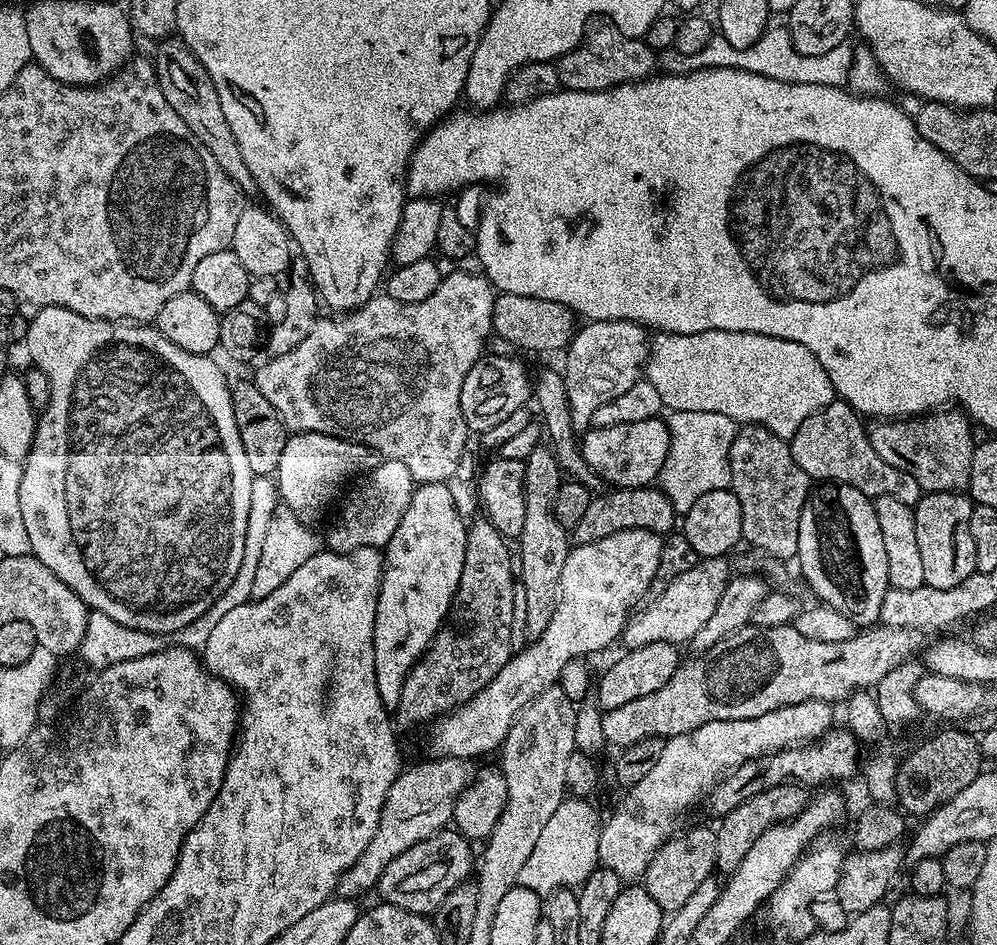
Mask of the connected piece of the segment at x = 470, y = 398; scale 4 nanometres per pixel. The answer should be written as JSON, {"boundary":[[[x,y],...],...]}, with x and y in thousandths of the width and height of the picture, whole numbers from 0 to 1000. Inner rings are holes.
{"boundary":[[[486,376],[467,396],[467,404],[463,404],[463,442],[467,447],[470,458],[483,459],[491,455],[491,451],[499,451],[516,434],[527,431],[535,418],[535,403],[530,402],[530,394],[517,381],[517,376]]]}

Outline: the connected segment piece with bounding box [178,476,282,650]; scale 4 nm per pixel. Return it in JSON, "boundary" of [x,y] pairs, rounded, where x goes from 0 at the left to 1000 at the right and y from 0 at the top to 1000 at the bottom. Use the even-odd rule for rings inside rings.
{"boundary":[[[259,504],[253,509],[251,519],[251,548],[247,548],[245,553],[245,577],[243,578],[243,595],[237,598],[235,612],[230,614],[229,619],[224,622],[219,632],[211,641],[209,648],[203,650],[203,654],[190,656],[186,665],[180,666],[179,677],[180,685],[192,686],[194,688],[204,687],[207,675],[211,675],[211,667],[219,662],[219,657],[224,654],[230,646],[235,646],[235,641],[243,641],[248,635],[253,634],[253,624],[255,622],[255,611],[259,604],[259,594],[265,581],[267,564],[271,558],[271,548],[276,538],[282,537],[280,515],[273,504]]]}

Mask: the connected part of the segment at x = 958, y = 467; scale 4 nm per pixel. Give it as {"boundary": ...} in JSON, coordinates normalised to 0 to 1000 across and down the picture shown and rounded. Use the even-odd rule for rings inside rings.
{"boundary":[[[936,434],[925,440],[883,444],[871,453],[873,472],[893,493],[909,497],[921,510],[924,522],[967,521],[973,510],[973,489],[980,462],[975,462],[976,446],[963,434]]]}

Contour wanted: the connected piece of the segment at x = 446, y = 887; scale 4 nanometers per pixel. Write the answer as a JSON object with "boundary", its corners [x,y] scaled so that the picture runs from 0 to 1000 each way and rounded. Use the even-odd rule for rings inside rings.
{"boundary":[[[442,878],[437,884],[411,895],[411,899],[403,899],[387,921],[383,921],[383,929],[379,937],[380,951],[387,957],[394,957],[403,963],[411,963],[420,969],[436,966],[437,960],[463,934],[474,926],[474,894],[456,878]]]}

